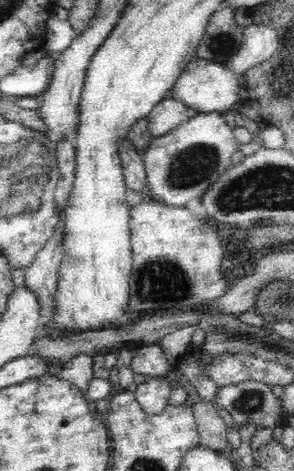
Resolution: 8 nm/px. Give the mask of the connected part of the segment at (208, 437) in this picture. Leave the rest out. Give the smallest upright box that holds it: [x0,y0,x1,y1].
[192,399,228,451]

